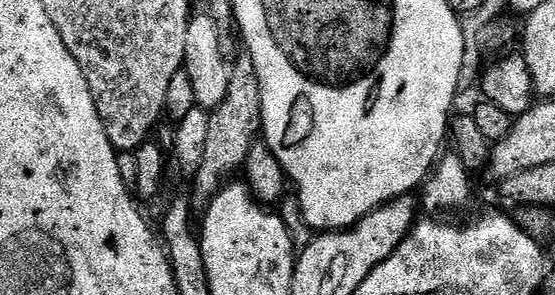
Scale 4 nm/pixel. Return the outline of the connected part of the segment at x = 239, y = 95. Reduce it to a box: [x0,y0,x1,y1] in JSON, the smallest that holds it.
[193,56,263,204]

